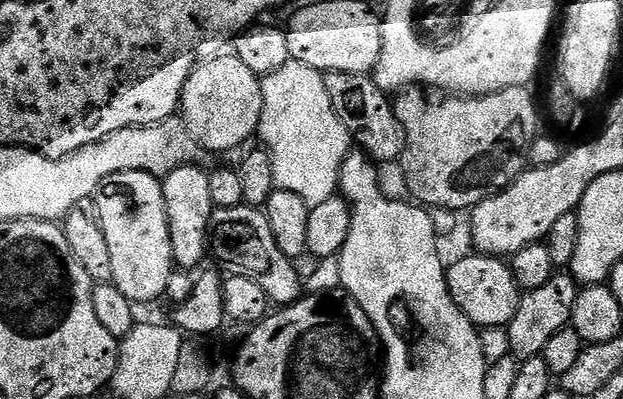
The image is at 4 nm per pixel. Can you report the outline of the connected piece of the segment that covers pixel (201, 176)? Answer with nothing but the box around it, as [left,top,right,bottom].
[161,163,215,270]

